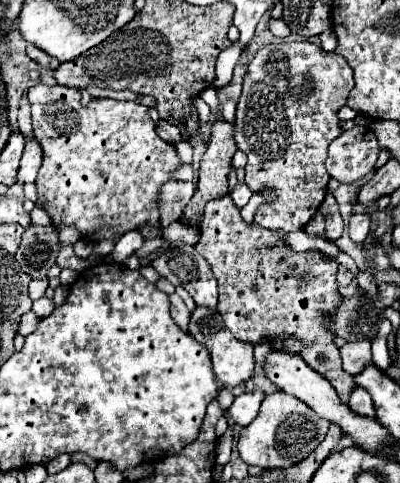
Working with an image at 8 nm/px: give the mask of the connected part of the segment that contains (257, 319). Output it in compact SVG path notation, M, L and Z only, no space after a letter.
M223 195L215 201L209 201L203 213L203 221L199 225L201 239L195 245L195 249L209 261L213 275L219 283L219 303L217 311L223 315L223 321L227 329L239 339L247 343L259 343L261 339L273 339L275 335L287 333L287 335L297 335L307 341L307 347L303 349L303 359L311 369L315 369L319 375L323 375L339 393L339 399L343 403L349 401L349 395L355 387L353 375L347 375L341 371L341 357L339 349L333 345L335 335L323 325L325 315L331 317L339 305L339 291L337 291L337 281L335 281L335 271L337 263L335 261L325 261L319 253L307 251L307 253L295 253L289 249L285 243L281 243L281 231L271 231L263 229L257 223L253 227L247 227L247 223L241 219L239 209L235 209L233 201L229 195Z

